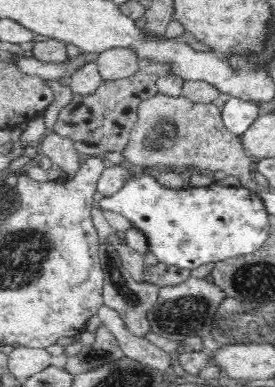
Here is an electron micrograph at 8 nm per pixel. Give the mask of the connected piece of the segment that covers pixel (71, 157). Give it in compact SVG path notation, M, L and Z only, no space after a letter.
M53 132L45 135L39 141L38 152L49 157L59 169L65 170L68 175L59 177L58 181L69 181L73 179L79 169L81 154L77 152L71 139L63 138Z

